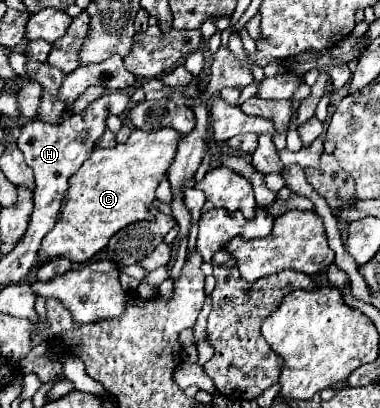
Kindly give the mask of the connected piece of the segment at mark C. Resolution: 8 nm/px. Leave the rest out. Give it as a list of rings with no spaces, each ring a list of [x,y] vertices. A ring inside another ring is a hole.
[[[134,128],[124,144],[116,144],[114,148],[96,146],[80,170],[70,176],[64,208],[60,210],[54,228],[42,240],[38,262],[42,264],[44,260],[50,260],[50,256],[86,262],[100,252],[120,228],[138,220],[150,220],[150,208],[156,202],[156,188],[166,176],[182,138],[184,136],[174,128],[152,132]]]

